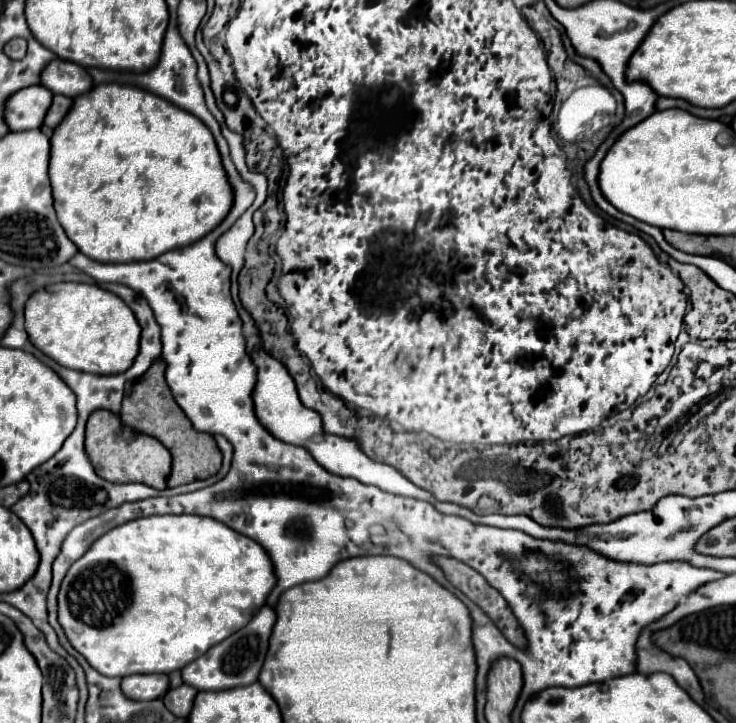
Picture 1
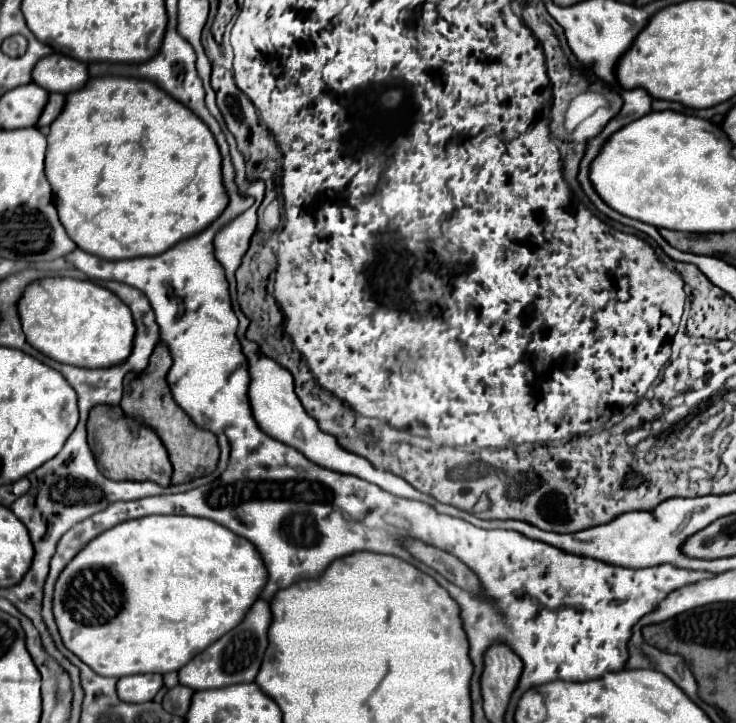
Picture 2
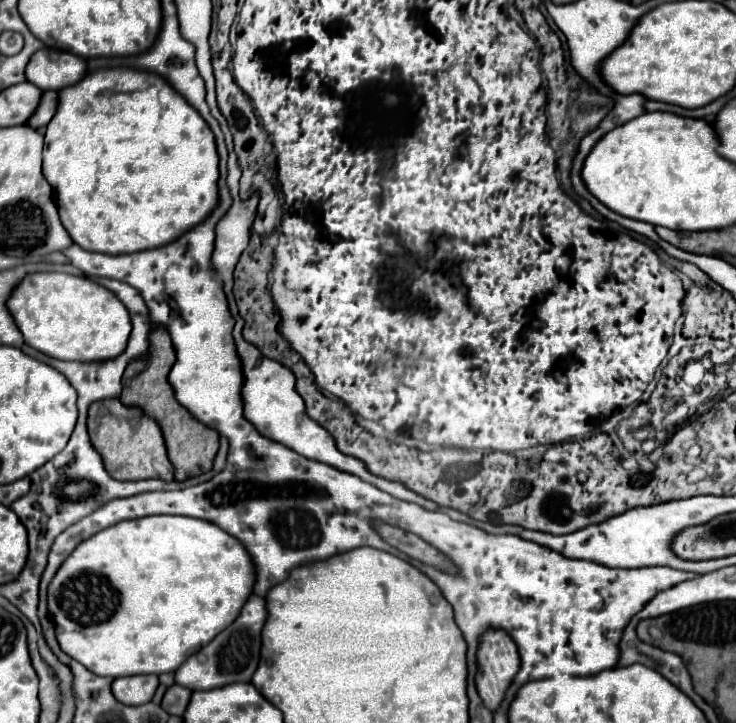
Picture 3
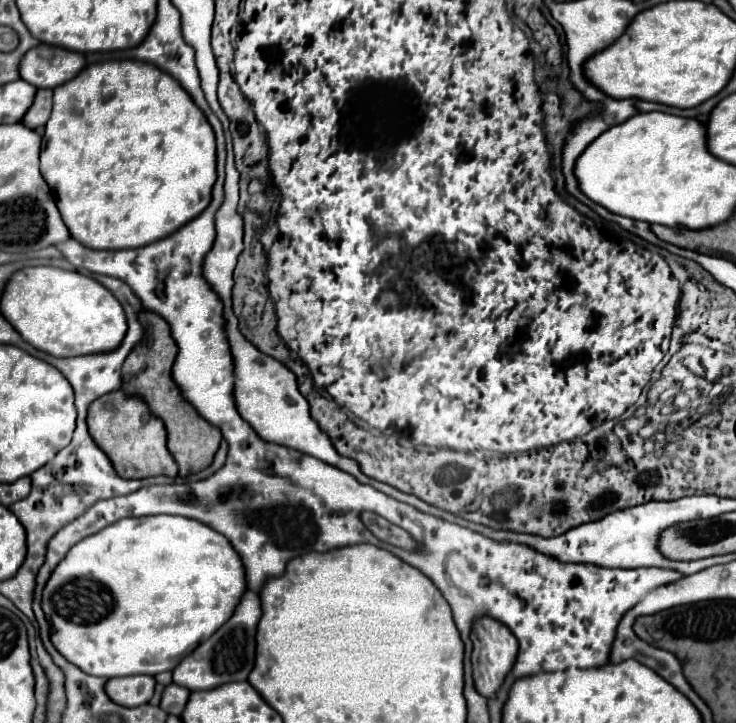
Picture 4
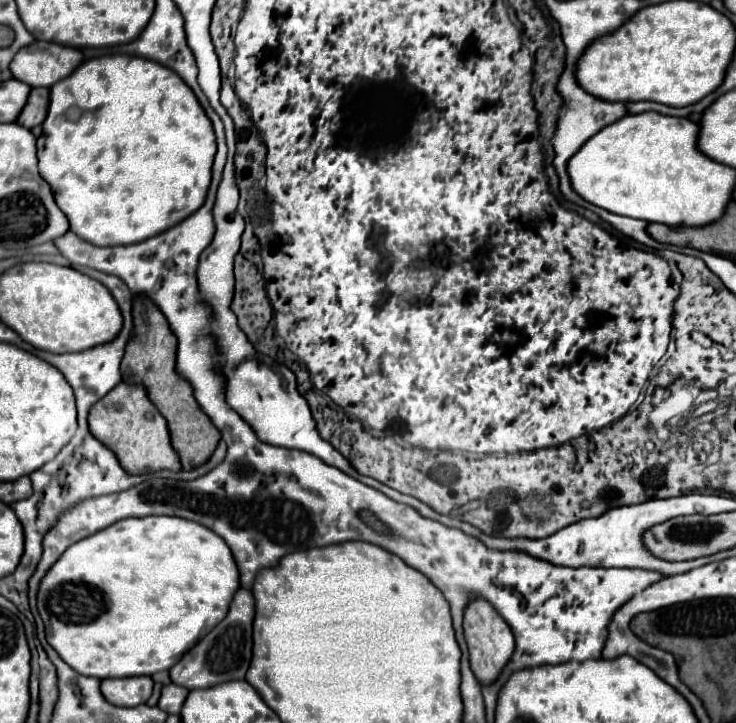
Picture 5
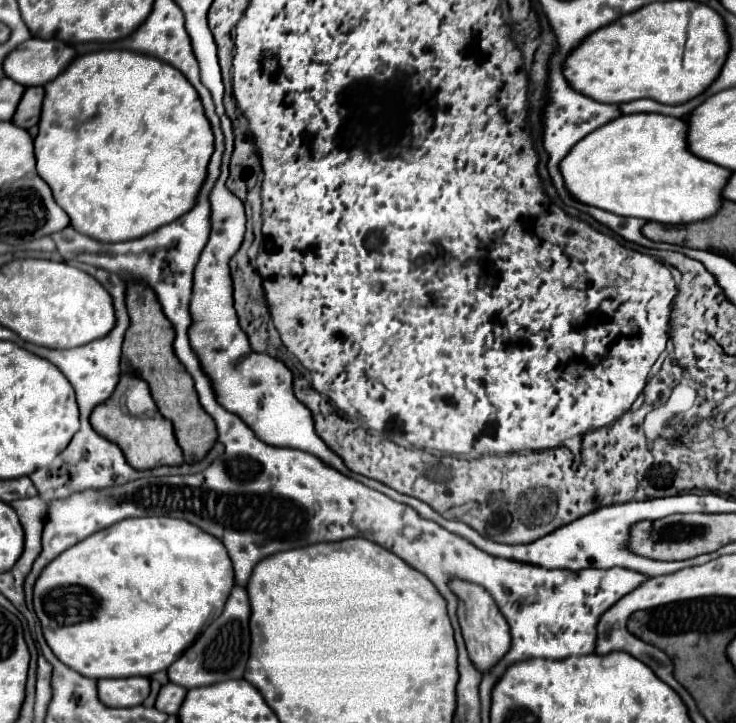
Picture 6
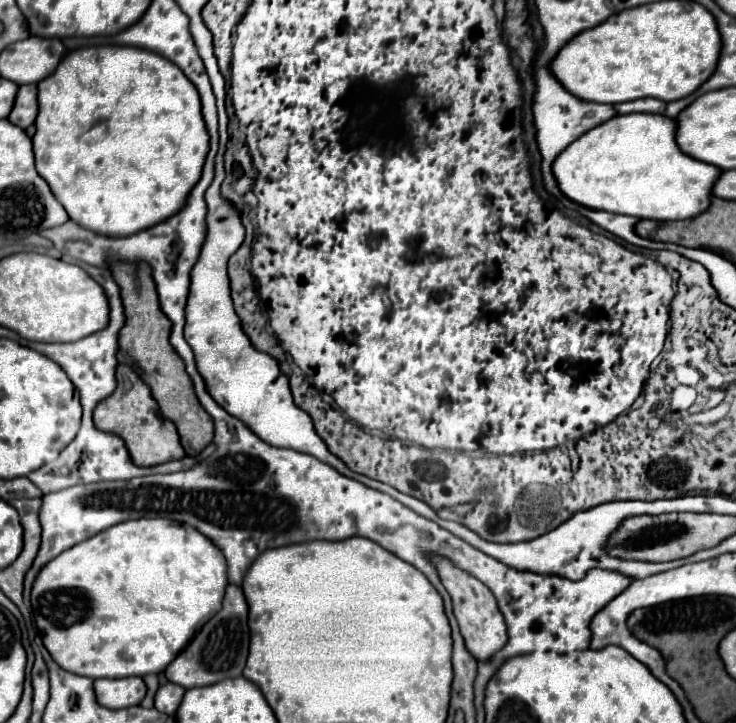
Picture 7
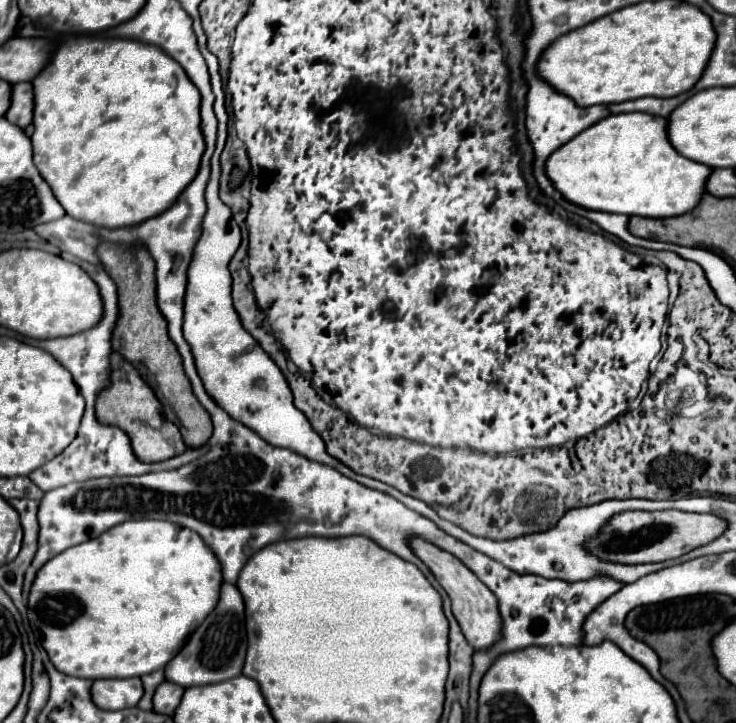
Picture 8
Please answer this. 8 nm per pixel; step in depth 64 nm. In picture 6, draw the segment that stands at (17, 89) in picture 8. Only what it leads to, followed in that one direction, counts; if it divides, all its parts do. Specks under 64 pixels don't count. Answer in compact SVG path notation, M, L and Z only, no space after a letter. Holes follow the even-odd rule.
M26 88L12 122L20 128L32 128L40 122L44 102L44 88Z

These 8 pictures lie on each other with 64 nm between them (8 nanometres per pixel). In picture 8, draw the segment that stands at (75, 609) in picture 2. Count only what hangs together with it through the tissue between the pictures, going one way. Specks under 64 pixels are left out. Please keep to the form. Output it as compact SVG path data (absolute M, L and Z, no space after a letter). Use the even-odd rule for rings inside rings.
M130 520L122 522L98 538L92 538L84 544L72 546L64 550L62 554L54 556L48 564L42 566L42 570L36 574L36 580L30 590L30 602L28 602L28 618L40 628L42 632L42 646L48 652L52 664L68 674L68 676L78 676L78 678L130 678L130 676L144 676L156 670L162 670L174 654L186 644L188 636L206 620L206 616L216 608L220 600L220 586L222 586L222 566L220 560L214 556L212 548L204 544L204 540L192 532L190 528L176 526L172 522L162 522L162 520Z

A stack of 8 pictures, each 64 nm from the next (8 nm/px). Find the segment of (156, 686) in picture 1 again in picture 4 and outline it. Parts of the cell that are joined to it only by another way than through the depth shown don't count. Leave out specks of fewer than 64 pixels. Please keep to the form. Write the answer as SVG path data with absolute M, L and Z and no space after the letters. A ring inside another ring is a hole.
M124 676L106 682L106 694L120 706L142 706L154 694L154 676Z

